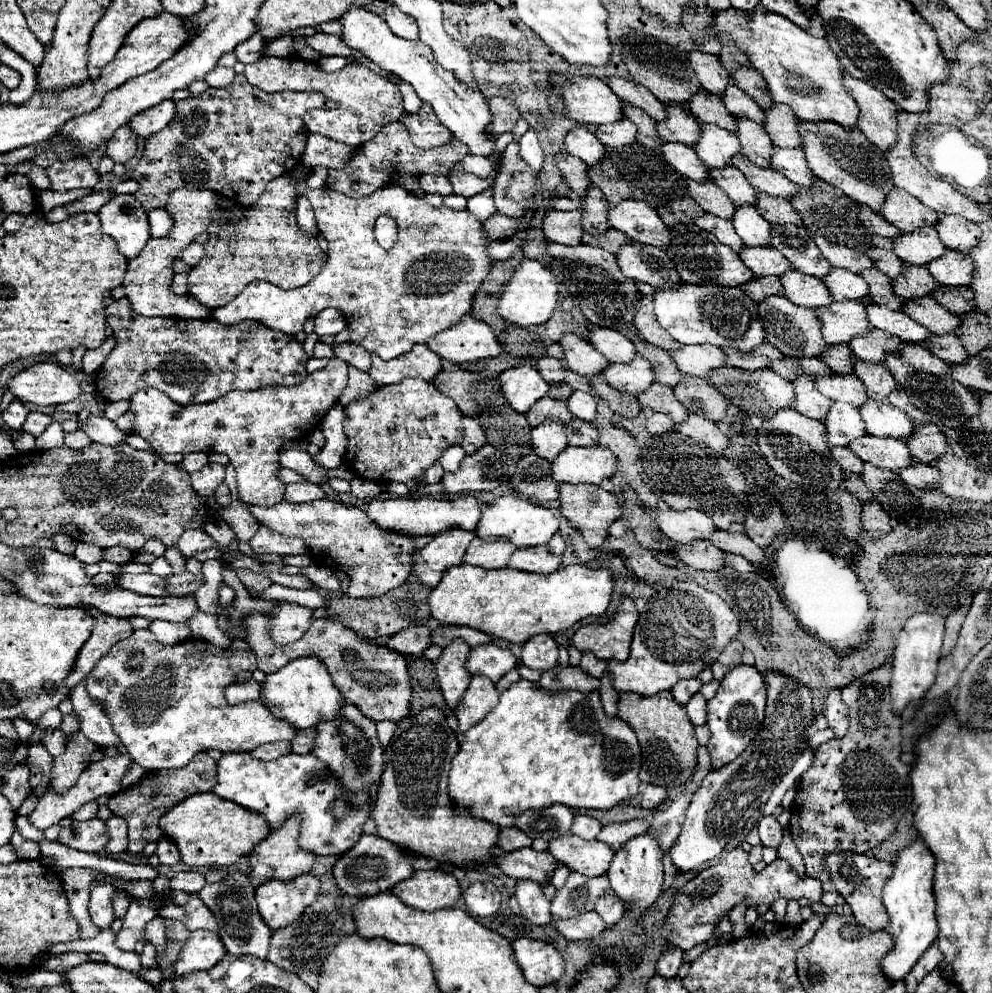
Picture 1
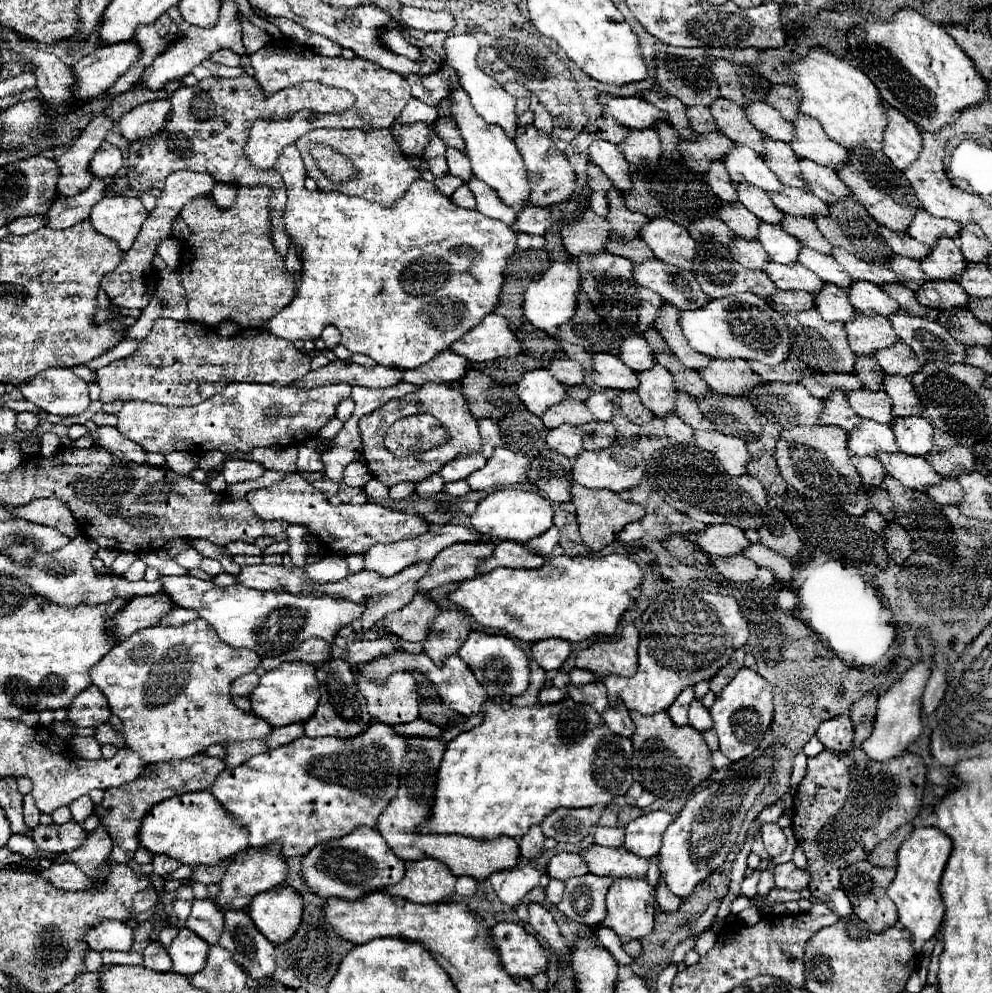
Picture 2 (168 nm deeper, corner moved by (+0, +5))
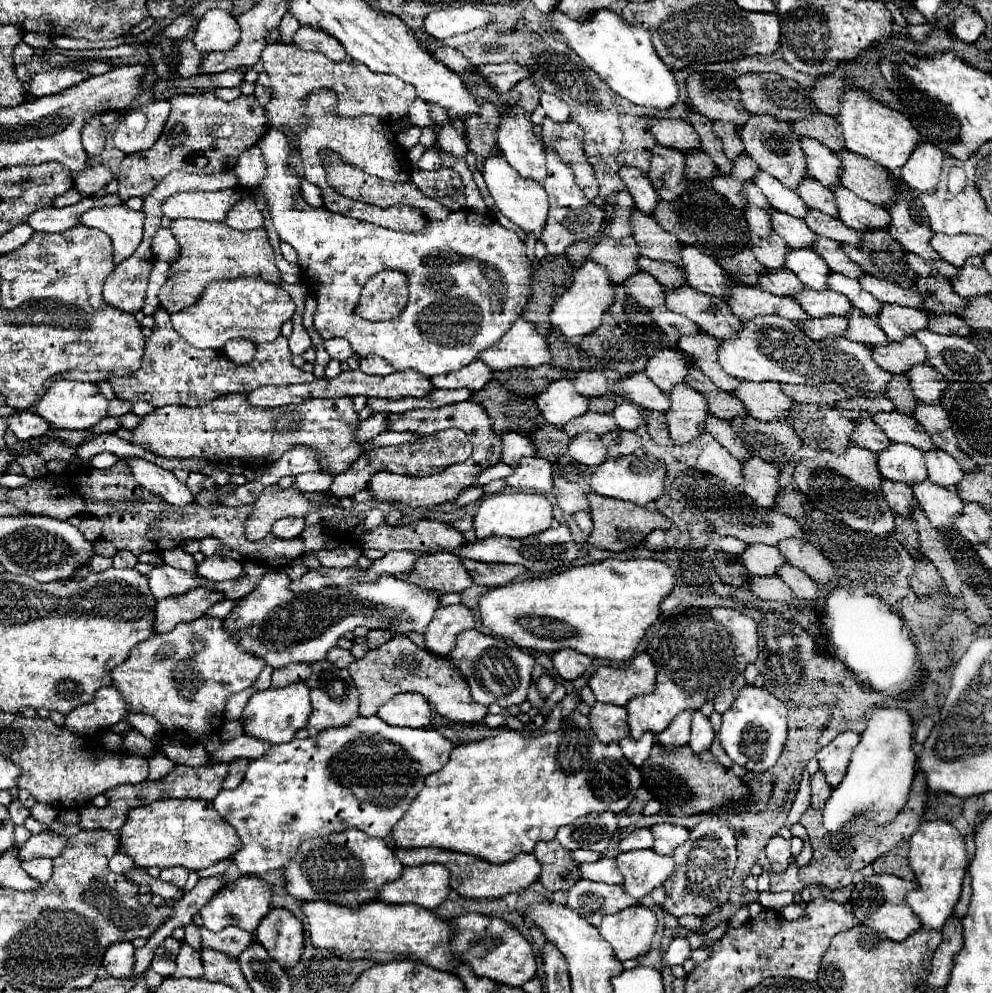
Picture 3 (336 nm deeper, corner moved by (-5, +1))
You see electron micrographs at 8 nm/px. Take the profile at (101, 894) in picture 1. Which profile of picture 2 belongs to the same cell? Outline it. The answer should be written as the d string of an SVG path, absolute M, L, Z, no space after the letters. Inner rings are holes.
M107 920L99 922L99 926L91 926L87 930L87 944L91 950L131 950L133 944L133 930L123 922Z

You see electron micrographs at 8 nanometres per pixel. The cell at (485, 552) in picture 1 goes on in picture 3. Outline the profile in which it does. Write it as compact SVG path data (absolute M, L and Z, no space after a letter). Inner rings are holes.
M452 552L420 556L408 574L398 574L396 578L418 584L426 590L440 590L444 594L462 592L472 584L472 578L460 558Z

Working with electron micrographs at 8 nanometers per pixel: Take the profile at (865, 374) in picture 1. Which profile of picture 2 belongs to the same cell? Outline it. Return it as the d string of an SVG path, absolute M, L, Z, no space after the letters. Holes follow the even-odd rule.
M885 374L883 376L883 390L889 394L893 408L897 416L925 416L923 410L917 410L921 404L911 388L911 382L907 376L899 374Z

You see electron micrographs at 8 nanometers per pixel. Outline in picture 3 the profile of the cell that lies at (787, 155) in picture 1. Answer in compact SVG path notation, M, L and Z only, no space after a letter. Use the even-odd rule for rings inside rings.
M838 186L832 190L836 196L836 206L840 212L840 220L850 226L856 232L864 232L864 230L886 230L888 222L890 222L890 214L888 210L874 206L870 202L864 202L862 198L858 198L856 194L852 194L848 188Z

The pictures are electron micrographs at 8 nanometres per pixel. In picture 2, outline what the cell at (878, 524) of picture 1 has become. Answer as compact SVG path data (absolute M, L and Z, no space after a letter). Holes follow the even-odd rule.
M889 522L887 530L883 530L883 532L885 532L883 536L885 536L885 546L889 552L889 558L895 560L897 564L903 564L913 552L913 544L911 544L909 534L895 522Z

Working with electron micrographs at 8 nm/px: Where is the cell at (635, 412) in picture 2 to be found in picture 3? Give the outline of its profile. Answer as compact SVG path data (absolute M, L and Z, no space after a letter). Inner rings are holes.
M650 412L646 416L646 428L648 428L648 434L654 442L662 444L662 446L672 446L672 438L668 434L668 424L666 424L666 418L664 414L660 412Z

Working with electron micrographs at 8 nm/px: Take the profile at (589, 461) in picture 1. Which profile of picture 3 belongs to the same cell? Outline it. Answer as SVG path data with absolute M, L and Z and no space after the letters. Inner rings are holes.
M622 456L616 460L606 460L602 466L594 468L592 492L646 506L664 494L664 478L666 478L664 460L658 462L654 456Z

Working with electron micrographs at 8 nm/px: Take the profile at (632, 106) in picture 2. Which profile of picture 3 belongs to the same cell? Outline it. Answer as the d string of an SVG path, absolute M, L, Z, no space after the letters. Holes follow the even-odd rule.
M650 120L650 130L656 136L658 144L674 148L678 152L696 152L700 150L700 136L684 120Z

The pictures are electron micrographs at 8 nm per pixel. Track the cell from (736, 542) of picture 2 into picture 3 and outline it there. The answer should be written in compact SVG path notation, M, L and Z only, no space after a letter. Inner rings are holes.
M750 544L740 558L754 576L778 576L780 566L788 564L776 546L766 544Z

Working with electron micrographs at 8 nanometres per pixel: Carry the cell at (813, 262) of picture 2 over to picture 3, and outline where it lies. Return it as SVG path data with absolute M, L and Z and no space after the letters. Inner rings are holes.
M830 274L830 280L828 280L828 286L840 294L844 294L856 308L860 308L864 314L870 314L870 316L878 316L880 312L880 302L876 298L872 298L872 294L868 294L858 280L852 280L852 278L846 278L842 274Z

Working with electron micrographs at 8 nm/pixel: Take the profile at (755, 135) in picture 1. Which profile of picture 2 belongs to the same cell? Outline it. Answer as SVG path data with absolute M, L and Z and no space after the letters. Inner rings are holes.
M767 136L763 138L763 146L765 146L765 154L761 158L763 158L763 162L767 162L767 168L771 172L775 172L777 178L787 186L805 188L805 184L801 180L797 156L791 150L791 146L787 142L771 140Z

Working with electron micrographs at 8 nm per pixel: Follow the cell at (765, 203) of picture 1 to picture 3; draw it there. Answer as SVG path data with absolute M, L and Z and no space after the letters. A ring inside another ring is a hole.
M818 238L816 240L816 246L814 246L814 252L818 252L824 262L838 274L844 274L848 278L856 278L860 280L862 276L866 276L860 266L856 266L842 250L842 244L834 242L834 240L828 240L828 238Z

